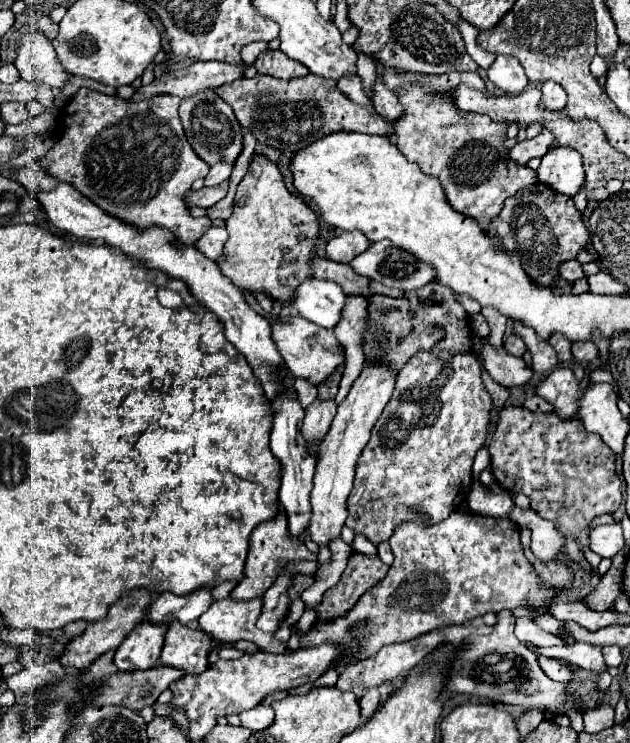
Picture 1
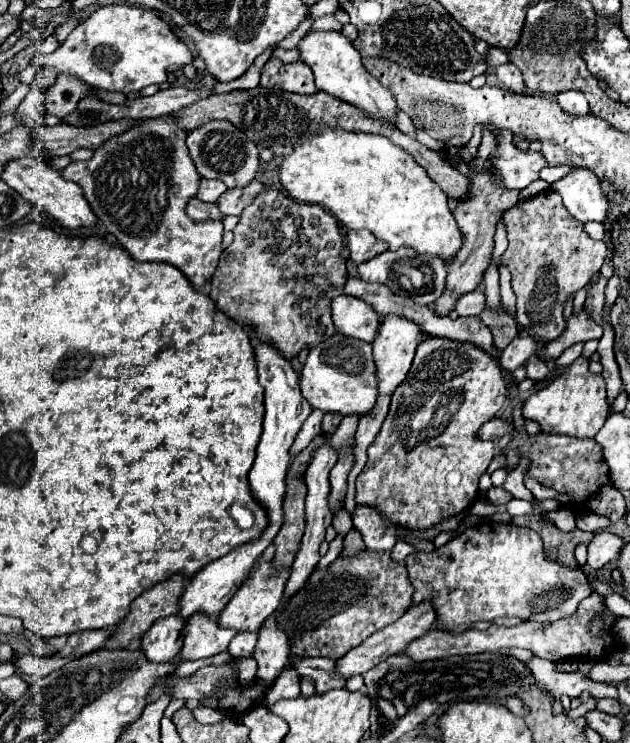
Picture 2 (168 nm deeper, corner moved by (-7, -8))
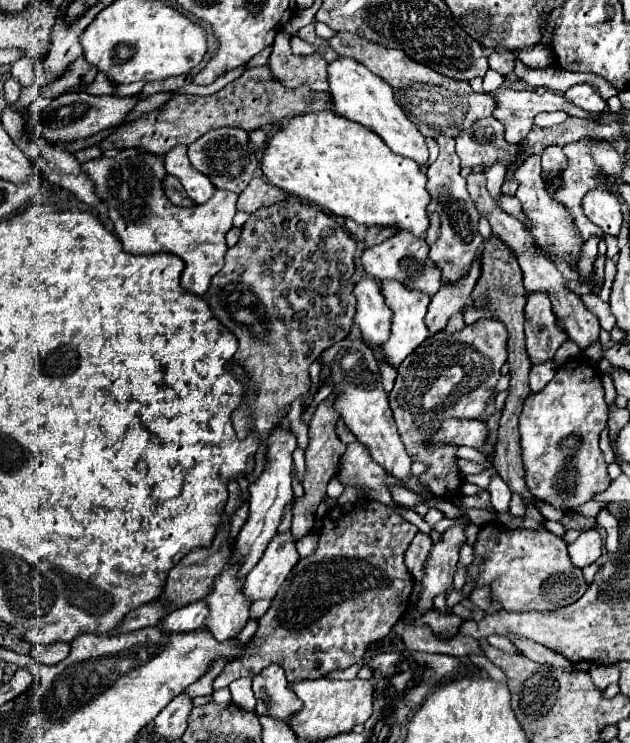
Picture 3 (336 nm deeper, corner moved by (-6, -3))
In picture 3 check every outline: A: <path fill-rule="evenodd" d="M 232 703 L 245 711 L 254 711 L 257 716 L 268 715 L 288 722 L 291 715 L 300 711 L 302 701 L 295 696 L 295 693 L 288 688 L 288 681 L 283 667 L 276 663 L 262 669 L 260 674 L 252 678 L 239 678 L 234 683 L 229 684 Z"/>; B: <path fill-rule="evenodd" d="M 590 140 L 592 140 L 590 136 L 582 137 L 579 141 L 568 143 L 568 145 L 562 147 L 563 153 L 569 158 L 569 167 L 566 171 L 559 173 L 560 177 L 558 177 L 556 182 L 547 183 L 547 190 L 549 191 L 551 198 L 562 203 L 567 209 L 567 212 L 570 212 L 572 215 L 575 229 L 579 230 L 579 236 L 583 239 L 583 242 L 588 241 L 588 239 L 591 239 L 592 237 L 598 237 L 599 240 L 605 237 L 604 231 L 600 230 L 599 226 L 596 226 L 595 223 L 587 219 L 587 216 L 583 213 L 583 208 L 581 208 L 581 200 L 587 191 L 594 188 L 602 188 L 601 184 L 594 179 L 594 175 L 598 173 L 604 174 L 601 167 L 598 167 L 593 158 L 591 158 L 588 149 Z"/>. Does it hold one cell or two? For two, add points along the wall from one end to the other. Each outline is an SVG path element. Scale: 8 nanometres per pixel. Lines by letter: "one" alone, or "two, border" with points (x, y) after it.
A: two, border (252, 678), (251, 687), (256, 699), (254, 710)
B: one

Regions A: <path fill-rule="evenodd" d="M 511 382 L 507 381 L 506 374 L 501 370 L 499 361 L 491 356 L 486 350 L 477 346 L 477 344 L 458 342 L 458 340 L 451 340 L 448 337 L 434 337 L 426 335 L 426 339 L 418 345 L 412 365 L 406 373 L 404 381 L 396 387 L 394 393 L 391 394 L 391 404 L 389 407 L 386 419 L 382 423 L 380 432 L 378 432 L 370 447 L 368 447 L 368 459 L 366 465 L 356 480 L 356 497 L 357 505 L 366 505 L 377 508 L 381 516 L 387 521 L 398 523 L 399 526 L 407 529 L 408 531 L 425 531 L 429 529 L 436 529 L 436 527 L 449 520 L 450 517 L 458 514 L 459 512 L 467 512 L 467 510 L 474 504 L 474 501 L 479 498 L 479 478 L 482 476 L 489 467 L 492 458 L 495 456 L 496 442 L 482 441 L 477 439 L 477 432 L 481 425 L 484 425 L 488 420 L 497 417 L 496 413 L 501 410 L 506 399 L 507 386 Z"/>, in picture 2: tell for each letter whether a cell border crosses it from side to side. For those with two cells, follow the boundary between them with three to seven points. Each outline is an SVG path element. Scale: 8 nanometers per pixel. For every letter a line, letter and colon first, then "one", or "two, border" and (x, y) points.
A: one

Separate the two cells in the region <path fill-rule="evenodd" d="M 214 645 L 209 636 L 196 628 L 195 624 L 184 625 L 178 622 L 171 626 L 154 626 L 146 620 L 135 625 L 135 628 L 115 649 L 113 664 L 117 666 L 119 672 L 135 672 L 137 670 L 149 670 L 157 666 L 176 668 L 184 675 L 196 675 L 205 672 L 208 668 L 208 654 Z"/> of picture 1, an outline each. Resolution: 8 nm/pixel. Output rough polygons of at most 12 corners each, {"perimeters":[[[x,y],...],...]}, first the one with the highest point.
{"perimeters":[[[146,620],[115,649],[119,672],[160,666],[167,627]],[[195,624],[167,627],[160,665],[202,674],[213,647]]]}

